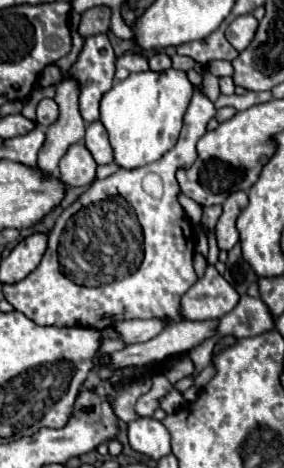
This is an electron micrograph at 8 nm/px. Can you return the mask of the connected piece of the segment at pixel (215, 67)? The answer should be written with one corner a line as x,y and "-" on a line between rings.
215,60
208,64
209,71
217,77
232,76
234,73
231,62
225,60

